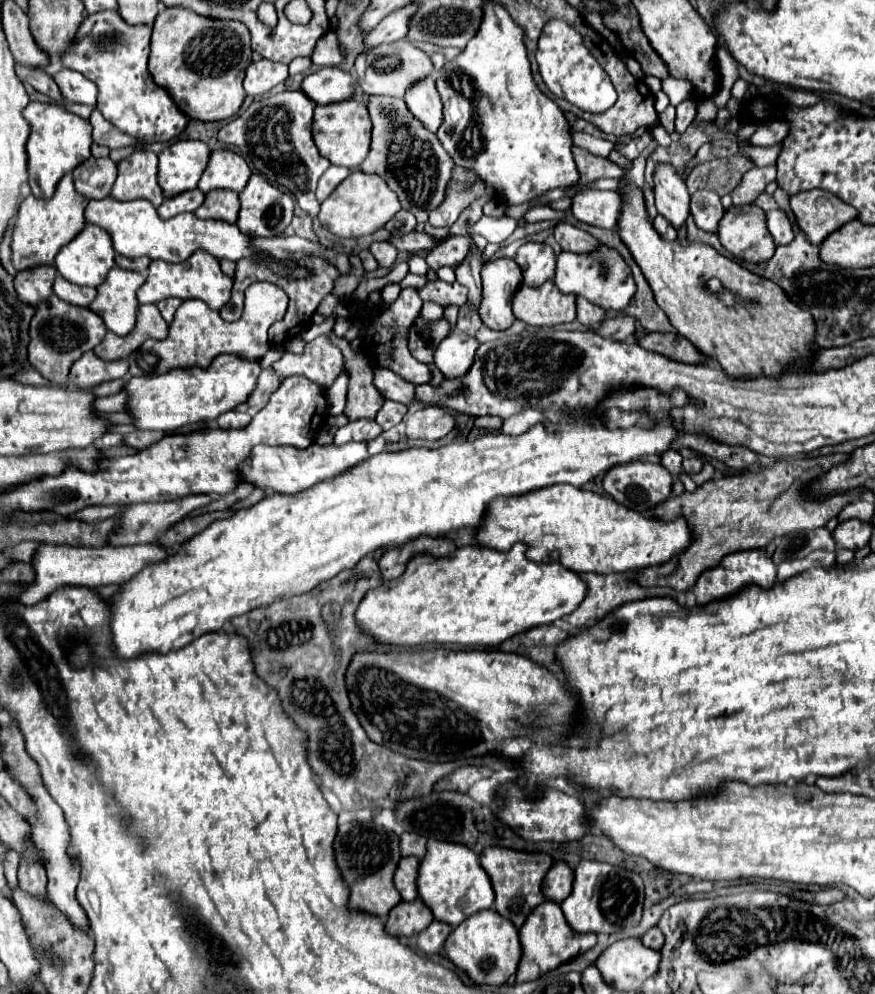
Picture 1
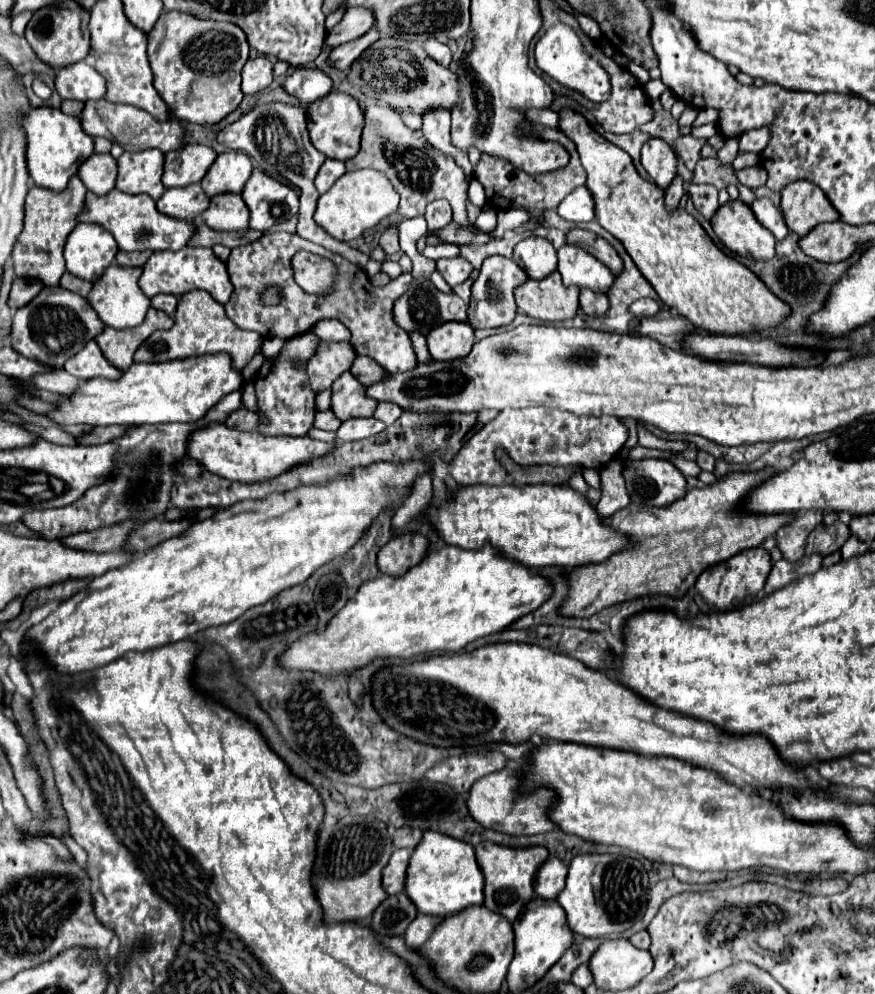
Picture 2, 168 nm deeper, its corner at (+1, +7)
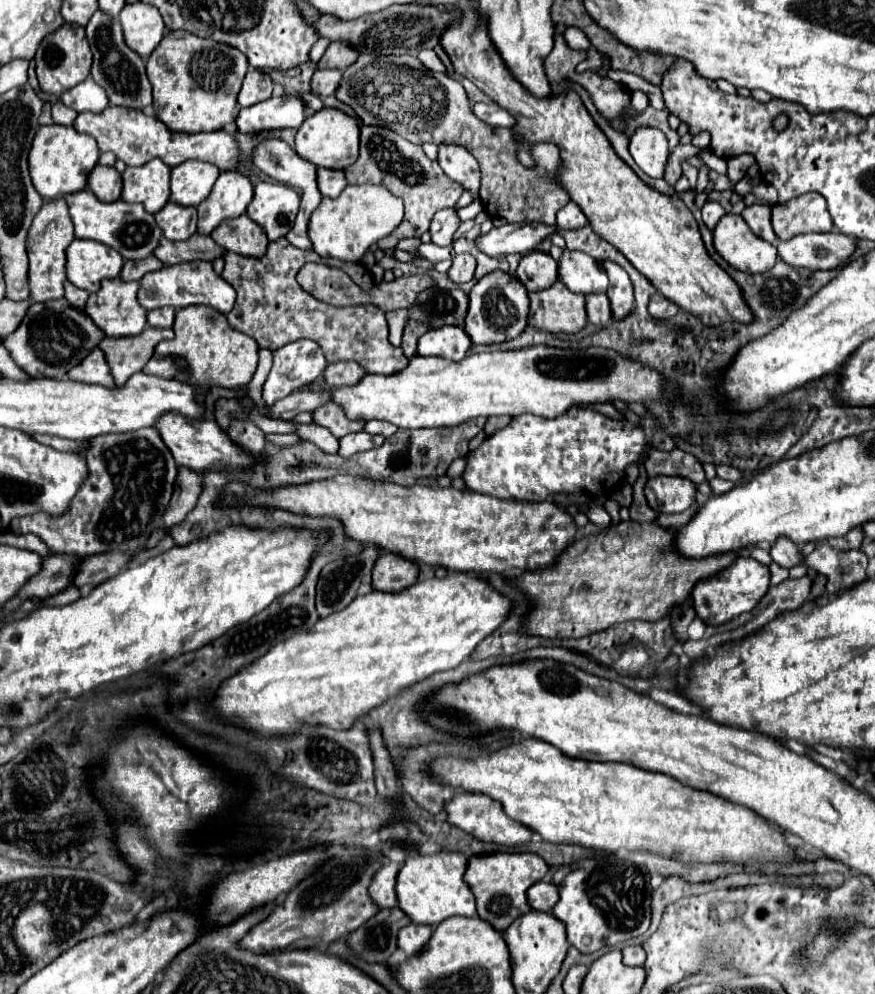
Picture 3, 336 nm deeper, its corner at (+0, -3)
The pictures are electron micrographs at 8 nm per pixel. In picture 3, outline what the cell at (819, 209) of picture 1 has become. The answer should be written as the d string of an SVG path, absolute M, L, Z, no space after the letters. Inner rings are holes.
M817 192L801 194L785 204L773 206L773 230L779 240L787 242L805 232L831 232L833 222L827 212L825 198Z

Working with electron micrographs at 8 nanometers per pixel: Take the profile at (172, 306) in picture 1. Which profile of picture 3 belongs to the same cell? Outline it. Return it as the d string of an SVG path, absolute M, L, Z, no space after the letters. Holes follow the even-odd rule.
M161 308L161 310L151 310L147 314L149 326L157 326L157 328L171 328L173 320L175 320L175 310L173 308Z

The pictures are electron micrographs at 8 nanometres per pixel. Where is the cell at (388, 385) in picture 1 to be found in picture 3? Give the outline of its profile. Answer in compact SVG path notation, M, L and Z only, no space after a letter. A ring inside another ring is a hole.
M333 362L325 368L323 378L331 386L353 386L365 376L365 370L357 362Z

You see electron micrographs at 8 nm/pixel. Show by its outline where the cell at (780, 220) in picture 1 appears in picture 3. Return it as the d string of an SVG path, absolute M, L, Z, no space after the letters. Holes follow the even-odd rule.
M751 204L747 206L741 216L745 218L745 222L749 224L749 228L763 240L767 240L769 244L777 246L779 244L779 238L775 236L773 232L773 226L771 226L771 206L769 204Z

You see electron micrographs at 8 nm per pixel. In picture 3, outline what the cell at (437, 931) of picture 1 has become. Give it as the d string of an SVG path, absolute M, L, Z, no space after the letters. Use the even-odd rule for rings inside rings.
M409 924L399 934L399 948L407 956L413 956L413 954L417 954L417 952L423 950L423 946L429 942L431 934L433 934L433 928L431 926L425 926L425 924Z

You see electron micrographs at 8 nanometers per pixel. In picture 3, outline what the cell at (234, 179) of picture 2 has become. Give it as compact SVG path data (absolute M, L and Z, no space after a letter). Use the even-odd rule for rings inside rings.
M225 170L219 174L211 194L197 206L199 210L199 234L211 234L219 222L237 218L245 212L253 198L253 184L237 170Z

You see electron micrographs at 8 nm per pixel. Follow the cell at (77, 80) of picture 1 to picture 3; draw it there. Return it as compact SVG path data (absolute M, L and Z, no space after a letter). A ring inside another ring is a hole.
M89 76L81 84L73 86L71 90L61 94L61 102L77 112L103 112L109 106L109 98L97 82Z

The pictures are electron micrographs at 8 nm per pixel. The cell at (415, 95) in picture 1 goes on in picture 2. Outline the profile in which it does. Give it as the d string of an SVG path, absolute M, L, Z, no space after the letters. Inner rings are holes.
M432 110L432 112L424 114L422 132L424 132L426 140L436 150L440 150L446 156L452 156L460 168L472 168L472 164L468 160L468 154L460 152L452 144L452 140L450 140L450 112L446 112L446 110Z

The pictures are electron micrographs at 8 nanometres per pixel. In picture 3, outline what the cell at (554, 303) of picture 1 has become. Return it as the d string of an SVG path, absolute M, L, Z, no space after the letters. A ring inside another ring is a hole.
M559 280L541 292L529 292L533 300L529 324L547 332L575 334L585 326L585 296L573 294Z

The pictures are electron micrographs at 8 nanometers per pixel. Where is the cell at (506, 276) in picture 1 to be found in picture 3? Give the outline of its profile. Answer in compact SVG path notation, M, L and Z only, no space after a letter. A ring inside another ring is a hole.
M495 270L483 276L469 292L469 312L465 318L465 332L469 334L473 344L495 344L513 340L525 330L527 316L529 316L529 298L525 286L511 274Z

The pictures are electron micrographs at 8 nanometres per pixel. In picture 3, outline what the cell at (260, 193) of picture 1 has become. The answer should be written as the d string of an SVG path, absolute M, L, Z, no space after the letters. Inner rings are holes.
M257 182L247 216L265 230L269 240L277 240L293 228L297 210L299 194L293 188L277 182Z

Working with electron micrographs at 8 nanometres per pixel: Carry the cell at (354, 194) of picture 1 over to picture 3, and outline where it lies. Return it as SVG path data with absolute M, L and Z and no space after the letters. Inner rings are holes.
M357 184L345 186L337 198L323 198L319 208L309 220L309 238L313 248L323 258L339 258L347 262L359 262L365 250L377 240L389 236L403 220L403 202L393 196L381 184Z

